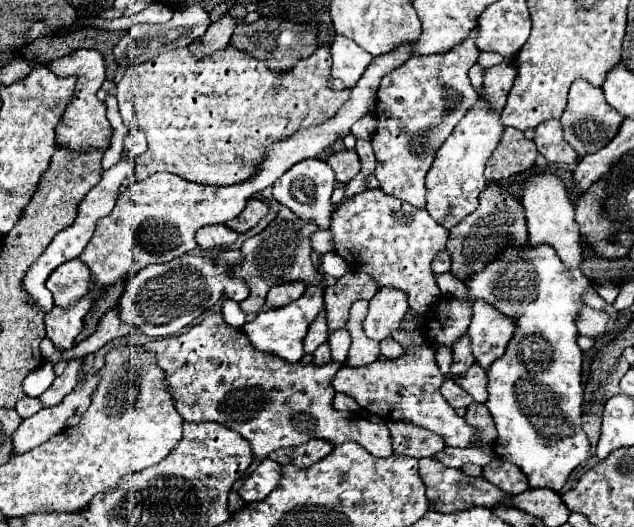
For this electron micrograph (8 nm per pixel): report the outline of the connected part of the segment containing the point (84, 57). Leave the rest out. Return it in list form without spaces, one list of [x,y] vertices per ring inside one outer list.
[[[78,49],[62,59],[56,59],[48,63],[48,67],[62,77],[78,75],[76,91],[72,101],[68,103],[68,109],[64,111],[58,127],[56,127],[56,143],[70,147],[70,149],[90,149],[90,147],[108,147],[110,141],[110,123],[106,119],[106,105],[96,99],[96,91],[102,87],[102,81],[106,79],[106,65],[102,53],[96,49]]]

